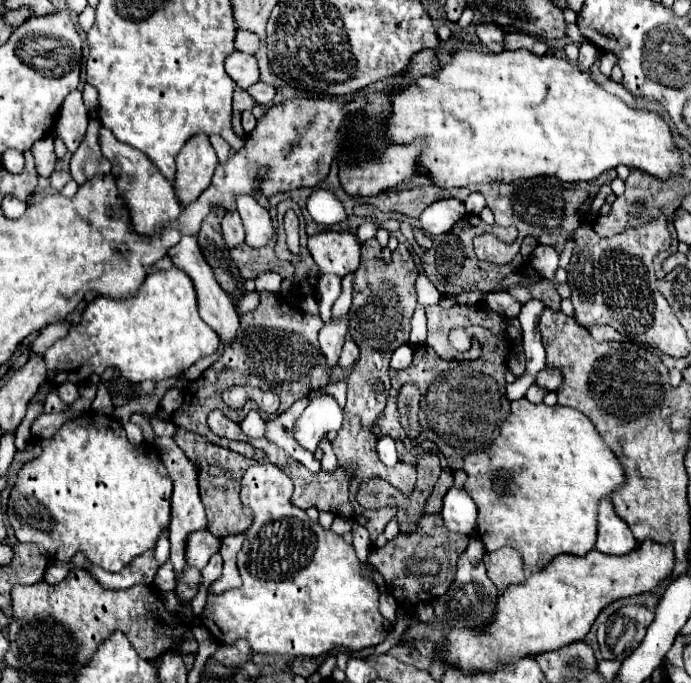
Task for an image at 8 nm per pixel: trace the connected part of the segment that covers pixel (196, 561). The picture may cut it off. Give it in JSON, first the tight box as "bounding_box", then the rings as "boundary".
{"bounding_box":[186,530,220,570],"boundary":[[[198,530],[188,536],[186,560],[190,566],[196,566],[198,570],[202,570],[208,564],[210,556],[218,550],[220,550],[220,538],[212,536],[208,530]]]}

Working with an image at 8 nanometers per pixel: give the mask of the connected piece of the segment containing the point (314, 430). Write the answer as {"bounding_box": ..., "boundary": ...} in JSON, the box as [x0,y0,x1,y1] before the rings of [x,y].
{"bounding_box":[296,394,344,450],"boundary":[[[322,394],[310,400],[300,420],[296,420],[296,440],[308,450],[316,450],[318,440],[330,430],[338,432],[342,428],[342,422],[344,408],[330,394]]]}

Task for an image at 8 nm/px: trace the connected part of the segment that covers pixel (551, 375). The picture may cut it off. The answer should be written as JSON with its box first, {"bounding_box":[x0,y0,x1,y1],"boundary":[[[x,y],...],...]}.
{"bounding_box":[536,368,564,390],"boundary":[[[544,368],[544,370],[540,370],[538,372],[538,376],[536,376],[536,384],[538,386],[544,386],[544,388],[548,388],[548,390],[558,390],[558,386],[562,384],[564,380],[562,380],[562,372],[560,370],[556,370],[556,368]]]}

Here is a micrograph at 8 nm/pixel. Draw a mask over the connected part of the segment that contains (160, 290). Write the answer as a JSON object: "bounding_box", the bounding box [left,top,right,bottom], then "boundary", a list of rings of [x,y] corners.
{"bounding_box":[44,268,220,384],"boundary":[[[170,268],[170,270],[156,270],[148,274],[134,296],[128,296],[122,300],[116,300],[110,296],[96,296],[86,306],[78,326],[72,328],[66,338],[58,340],[54,346],[50,346],[44,352],[44,360],[48,364],[48,380],[52,384],[64,382],[64,372],[68,372],[68,380],[80,382],[80,380],[86,380],[92,372],[102,374],[110,366],[116,366],[126,380],[132,380],[134,384],[138,384],[144,380],[176,378],[184,370],[188,370],[196,360],[214,354],[218,346],[220,346],[218,334],[208,324],[204,324],[204,320],[198,314],[196,288],[192,280],[188,278],[188,274],[184,274],[184,270]]]}

